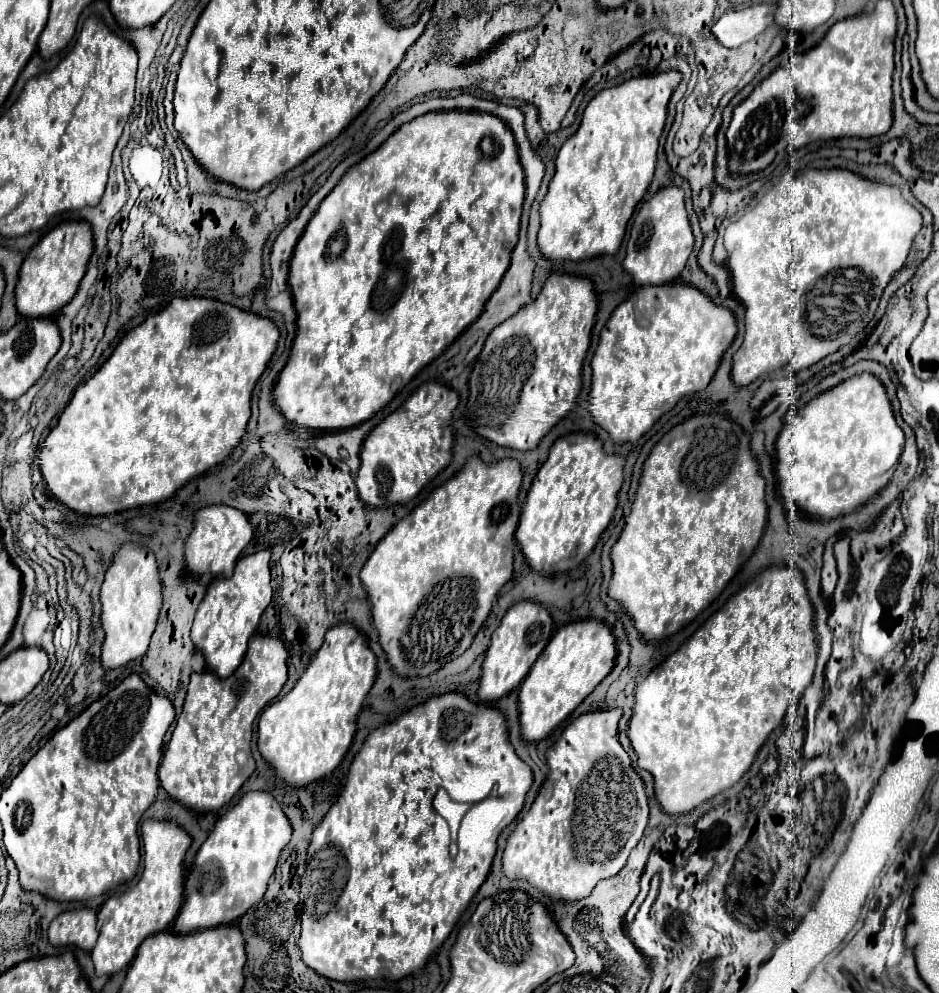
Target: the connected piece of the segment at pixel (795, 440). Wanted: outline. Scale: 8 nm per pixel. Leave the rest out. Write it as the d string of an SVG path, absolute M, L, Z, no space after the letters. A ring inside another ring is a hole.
M860 373L856 377L850 377L846 381L842 381L840 385L832 387L830 391L822 393L820 397L812 399L808 405L804 405L790 423L786 423L786 427L782 429L782 433L776 437L776 475L780 479L780 485L782 485L782 495L792 501L796 507L805 514L810 516L820 517L820 519L836 519L836 517L842 517L846 513L852 513L856 511L856 507L862 507L864 503L868 503L868 499L872 495L876 495L882 487L888 485L888 481L892 479L896 467L898 467L898 461L900 461L900 455L902 455L902 449L904 449L904 431L902 427L896 423L896 417L894 417L894 411L892 411L892 405L890 405L890 399L884 391L884 385L870 373Z

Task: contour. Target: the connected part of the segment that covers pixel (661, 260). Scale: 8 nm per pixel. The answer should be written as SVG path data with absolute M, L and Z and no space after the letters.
M664 187L652 199L642 203L628 239L628 251L622 267L632 275L636 285L664 285L678 279L692 253L694 237L684 207L684 193L680 187Z

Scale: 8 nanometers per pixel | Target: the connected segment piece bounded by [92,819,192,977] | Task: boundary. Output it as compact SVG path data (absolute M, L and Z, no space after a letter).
M142 821L144 871L134 887L120 895L112 895L98 911L98 943L92 949L92 963L98 977L114 975L130 965L138 945L152 933L168 929L182 907L182 861L192 843L190 835L172 821Z

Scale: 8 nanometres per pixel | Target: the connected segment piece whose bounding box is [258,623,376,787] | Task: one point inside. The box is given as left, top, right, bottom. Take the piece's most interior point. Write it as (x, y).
(304, 735)

